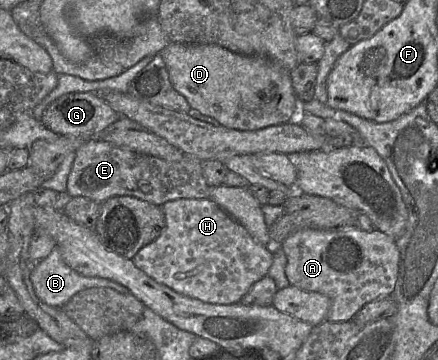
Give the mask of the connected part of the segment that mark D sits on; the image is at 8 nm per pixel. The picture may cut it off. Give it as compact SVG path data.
M168 43L160 54L166 64L173 88L186 98L192 109L216 119L224 127L254 131L287 124L290 123L291 117L299 108L290 72L266 57L242 55L214 44L181 43Z

